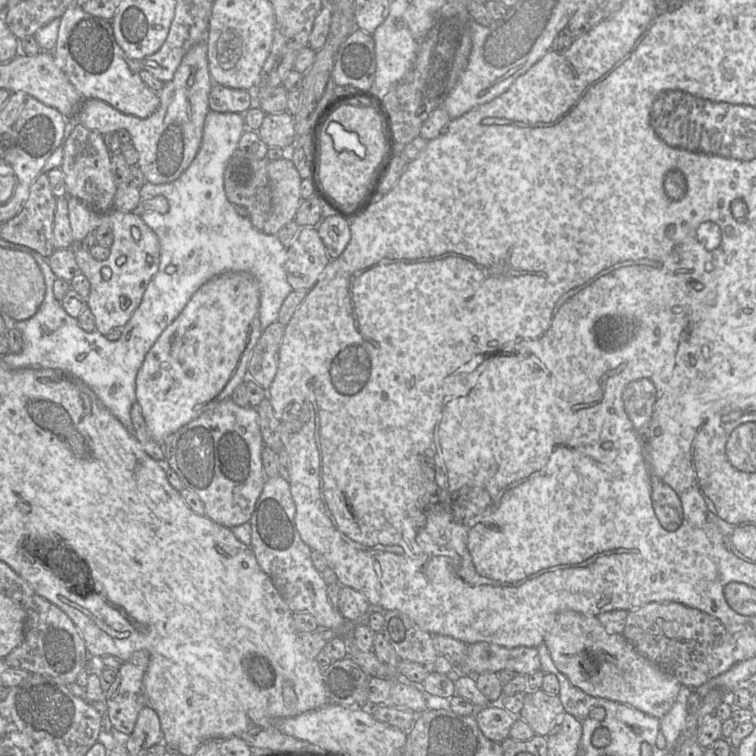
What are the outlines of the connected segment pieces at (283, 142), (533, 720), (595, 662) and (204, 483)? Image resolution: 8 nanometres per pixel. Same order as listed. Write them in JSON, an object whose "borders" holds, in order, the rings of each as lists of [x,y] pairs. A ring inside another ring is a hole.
{"borders":[[[[288,111],[266,114],[257,132],[269,148],[291,147],[296,139],[294,116]]],[[[540,688],[525,693],[524,705],[518,716],[530,725],[535,734],[545,737],[564,712],[559,697]]],[[[567,610],[546,632],[544,644],[557,669],[585,693],[624,703],[661,718],[675,704],[682,683],[638,653],[622,634],[609,634],[597,616]]],[[[228,398],[169,435],[161,446],[165,460],[184,487],[196,493],[202,501],[205,516],[229,529],[250,521],[266,481],[262,462],[264,441],[256,408],[240,407]]]]}

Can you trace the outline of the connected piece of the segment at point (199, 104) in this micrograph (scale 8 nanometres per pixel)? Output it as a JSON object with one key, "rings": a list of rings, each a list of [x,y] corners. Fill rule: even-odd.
{"rings":[[[207,40],[196,44],[182,59],[173,79],[164,84],[159,94],[158,109],[147,118],[124,114],[100,99],[82,102],[78,122],[101,135],[125,129],[139,153],[138,167],[152,184],[178,179],[196,157],[202,142],[205,118],[210,111],[209,94],[214,85],[208,65]]]}

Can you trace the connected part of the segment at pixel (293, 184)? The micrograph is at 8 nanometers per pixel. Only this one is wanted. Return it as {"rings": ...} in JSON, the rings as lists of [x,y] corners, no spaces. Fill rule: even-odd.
{"rings":[[[290,159],[268,161],[267,173],[270,180],[272,209],[263,232],[276,234],[294,220],[302,203],[300,192],[302,178]]]}

